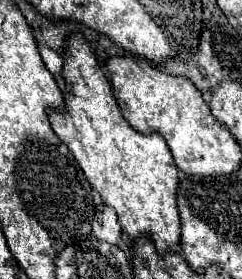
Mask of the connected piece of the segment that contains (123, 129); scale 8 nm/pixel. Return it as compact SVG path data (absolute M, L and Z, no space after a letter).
M81 34L67 40L63 62L67 94L65 110L51 114L55 134L67 144L89 184L101 194L103 204L117 212L121 230L129 242L147 236L161 254L173 250L181 242L181 218L177 214L179 170L169 154L167 142L159 134L145 136L133 130L121 116L111 84Z

